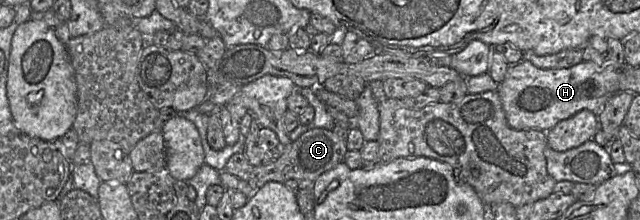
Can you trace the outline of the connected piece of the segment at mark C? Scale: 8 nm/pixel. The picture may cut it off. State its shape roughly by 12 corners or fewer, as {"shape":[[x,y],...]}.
{"shape":[[313,128],[248,182],[315,181],[344,160],[347,144]]}

